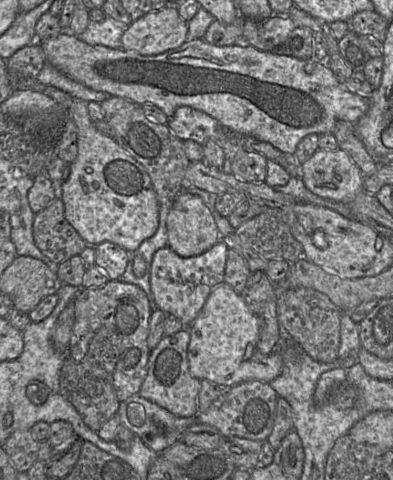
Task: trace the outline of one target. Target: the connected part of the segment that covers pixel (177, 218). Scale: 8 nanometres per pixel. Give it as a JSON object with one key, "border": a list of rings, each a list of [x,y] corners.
{"border":[[[187,191],[175,198],[166,227],[168,247],[184,258],[201,255],[221,240],[209,206]]]}

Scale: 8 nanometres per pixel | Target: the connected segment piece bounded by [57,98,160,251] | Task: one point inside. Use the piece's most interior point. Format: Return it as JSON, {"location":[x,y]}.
{"location":[108,196]}

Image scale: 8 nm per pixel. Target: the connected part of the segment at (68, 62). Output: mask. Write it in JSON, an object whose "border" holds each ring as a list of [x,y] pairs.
{"border":[[[61,33],[38,41],[46,62],[72,80],[111,96],[122,97],[140,105],[153,104],[170,119],[180,106],[204,112],[223,126],[255,140],[268,142],[278,150],[295,154],[299,142],[308,134],[333,133],[338,120],[356,124],[368,111],[369,99],[348,91],[329,68],[328,62],[298,59],[277,51],[260,51],[246,43],[215,46],[203,39],[187,40],[181,47],[161,54],[144,56],[135,51],[88,45],[74,35]]]}

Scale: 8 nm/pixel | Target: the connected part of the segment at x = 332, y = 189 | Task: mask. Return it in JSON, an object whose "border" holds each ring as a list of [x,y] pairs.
{"border":[[[318,149],[302,164],[302,180],[315,195],[348,204],[363,190],[364,175],[343,149]]]}

